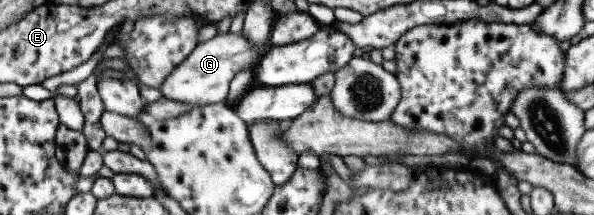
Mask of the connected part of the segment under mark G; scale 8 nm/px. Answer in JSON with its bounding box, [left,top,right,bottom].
[159,32,272,106]

